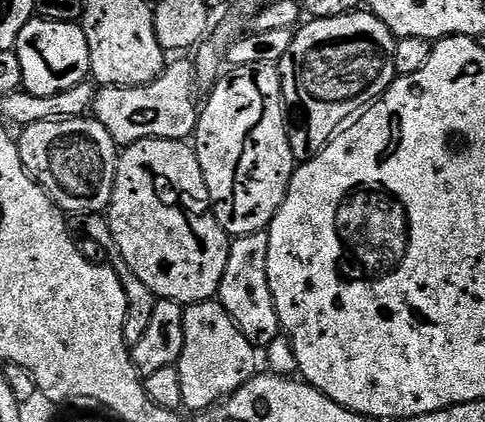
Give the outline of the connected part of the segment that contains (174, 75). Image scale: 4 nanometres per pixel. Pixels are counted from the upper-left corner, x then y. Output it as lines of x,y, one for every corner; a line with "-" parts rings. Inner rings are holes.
178,58
167,63
166,69
151,84
139,88
102,86
94,93
92,116
108,130
115,145
135,144
138,140
180,140
193,137
198,127
199,101
194,101
196,81
194,66
189,59

